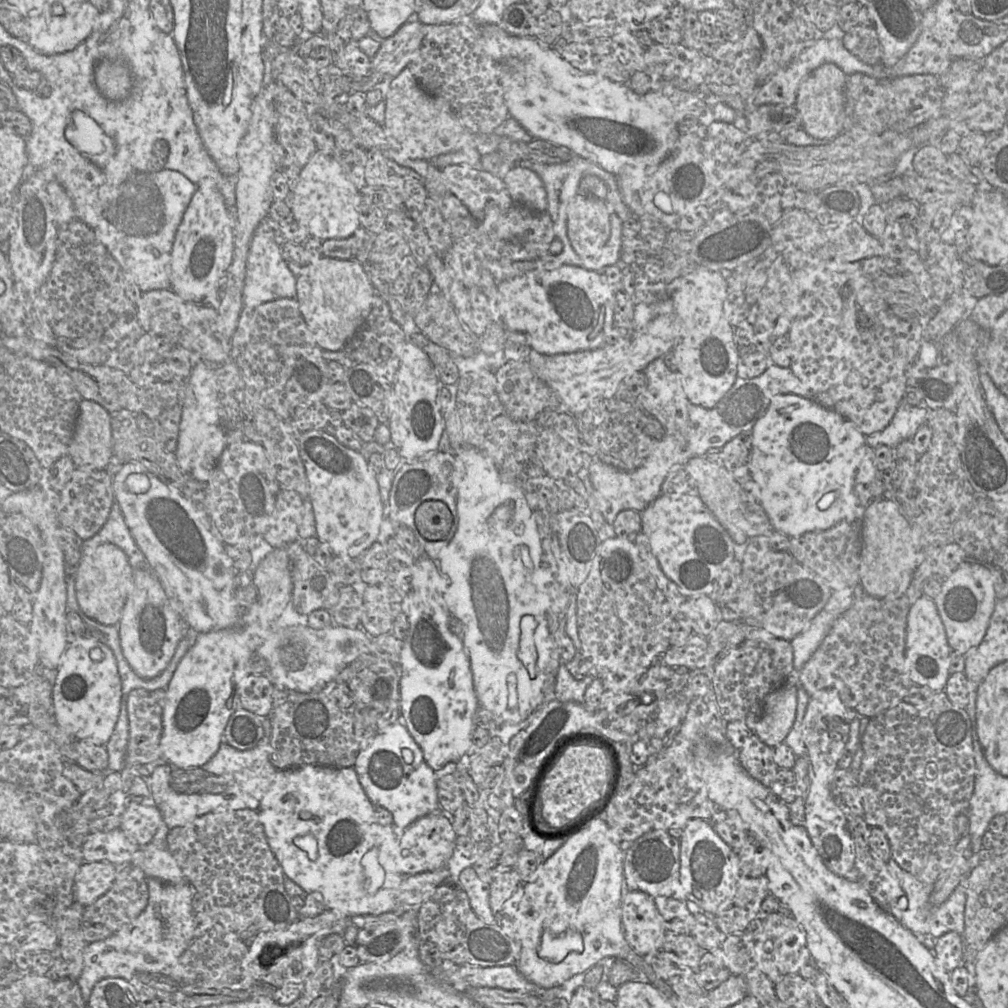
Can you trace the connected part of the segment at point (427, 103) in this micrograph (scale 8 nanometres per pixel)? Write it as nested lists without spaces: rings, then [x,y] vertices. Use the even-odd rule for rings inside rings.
[[[409,67],[391,81],[383,101],[386,105],[383,128],[389,147],[411,159],[432,160],[463,147],[476,147],[481,155],[494,152],[488,150],[488,135],[476,135],[467,130],[455,116],[450,104],[424,90]]]

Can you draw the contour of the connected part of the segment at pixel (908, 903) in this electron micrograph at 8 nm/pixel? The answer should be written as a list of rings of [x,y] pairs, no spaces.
[[[892,857],[887,861],[887,869],[905,892],[904,896],[900,897],[897,901],[897,907],[901,909],[902,912],[897,911],[894,905],[887,908],[890,908],[891,911],[895,913],[893,917],[904,927],[913,933],[930,934],[933,938],[937,938],[948,931],[954,931],[960,935],[963,934],[964,909],[966,903],[965,882],[958,884],[942,904],[933,906],[929,903],[929,896],[933,889],[933,884],[916,879],[909,872],[902,869]]]

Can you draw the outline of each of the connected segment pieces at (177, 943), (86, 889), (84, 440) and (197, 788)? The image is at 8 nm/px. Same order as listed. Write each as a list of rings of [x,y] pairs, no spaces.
[[[147,878],[147,884],[148,905],[137,918],[104,940],[87,943],[83,970],[76,980],[86,1004],[95,984],[105,978],[131,981],[136,974],[155,973],[181,981],[179,958],[194,939],[192,898],[195,890],[187,881],[174,885]]]
[[[83,862],[76,874],[74,897],[86,907],[104,895],[112,886],[118,867],[110,862]]]
[[[82,399],[68,455],[78,469],[103,470],[113,451],[111,415],[100,404]]]
[[[172,767],[171,786],[182,795],[209,792],[214,785],[223,785],[224,777],[213,776],[202,767],[179,769]]]

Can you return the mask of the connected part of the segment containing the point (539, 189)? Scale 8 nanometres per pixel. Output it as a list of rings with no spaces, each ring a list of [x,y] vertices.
[[[515,165],[502,175],[511,197],[536,212],[547,211],[547,193],[540,177],[532,170]]]

